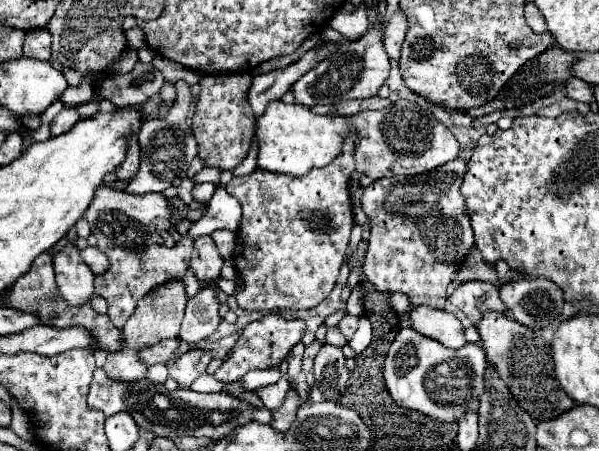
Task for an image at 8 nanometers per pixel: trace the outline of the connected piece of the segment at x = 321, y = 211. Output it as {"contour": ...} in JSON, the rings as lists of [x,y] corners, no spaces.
{"contour":[[[358,134],[346,136],[342,154],[336,160],[332,160],[324,168],[312,168],[300,178],[268,170],[254,170],[248,176],[230,180],[226,192],[240,200],[244,212],[240,228],[236,232],[236,248],[232,256],[234,268],[238,272],[234,296],[242,310],[270,312],[286,308],[314,308],[332,292],[338,280],[340,266],[344,262],[350,230],[354,226],[348,182],[354,172],[354,150],[358,142]]]}

